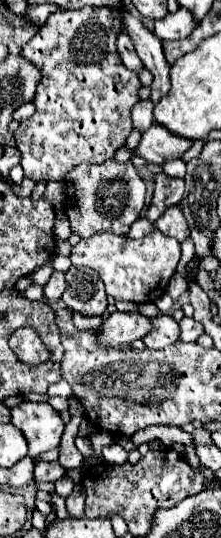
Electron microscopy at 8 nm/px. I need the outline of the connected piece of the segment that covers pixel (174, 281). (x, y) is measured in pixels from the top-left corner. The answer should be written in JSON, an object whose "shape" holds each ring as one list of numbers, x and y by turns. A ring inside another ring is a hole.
{"shape":[[175,273,166,287,167,293,173,300,179,298,188,289,188,284,185,277,179,273]]}

